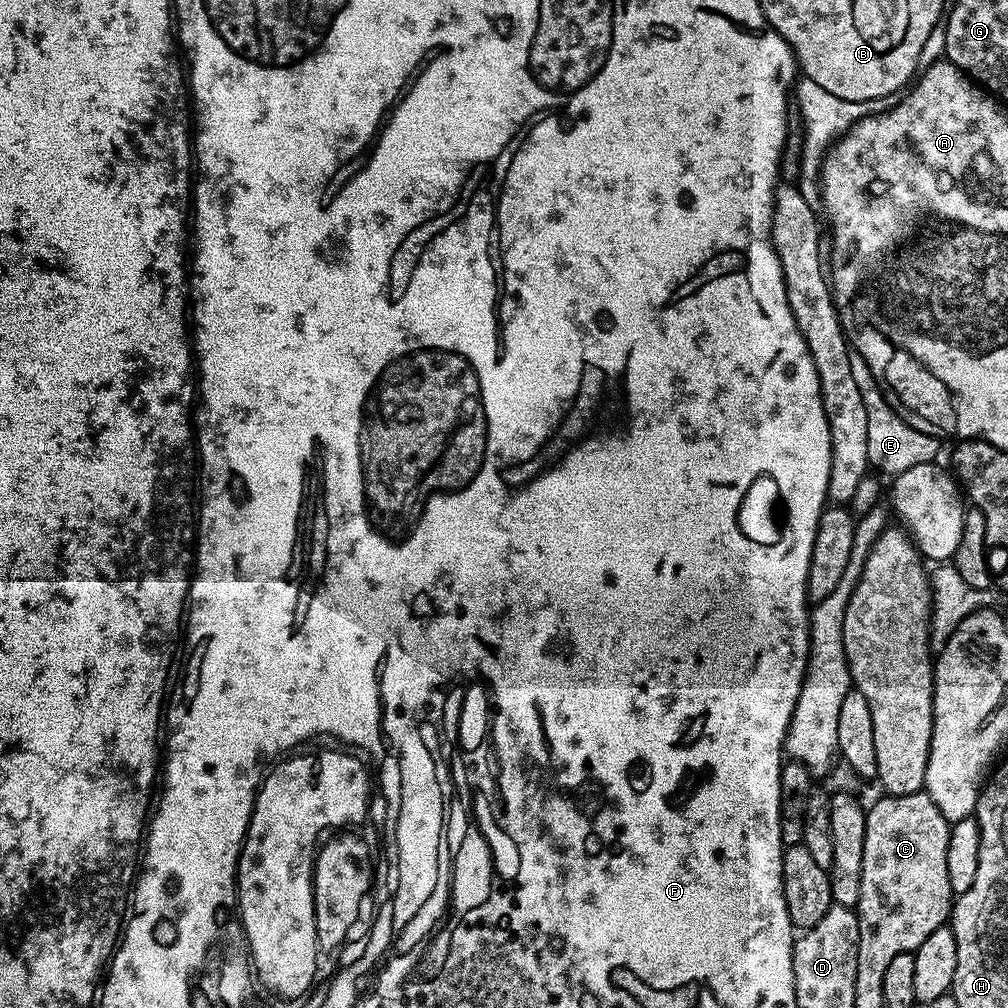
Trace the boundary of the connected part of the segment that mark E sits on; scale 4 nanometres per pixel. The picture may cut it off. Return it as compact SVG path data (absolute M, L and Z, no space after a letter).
M855 350L851 351L850 368L854 382L857 383L858 390L862 393L862 400L865 403L867 460L869 465L883 475L895 476L902 470L908 470L913 466L933 463L940 452L941 441L937 437L922 434L916 430L892 404L892 407L890 406L864 356L858 355Z

